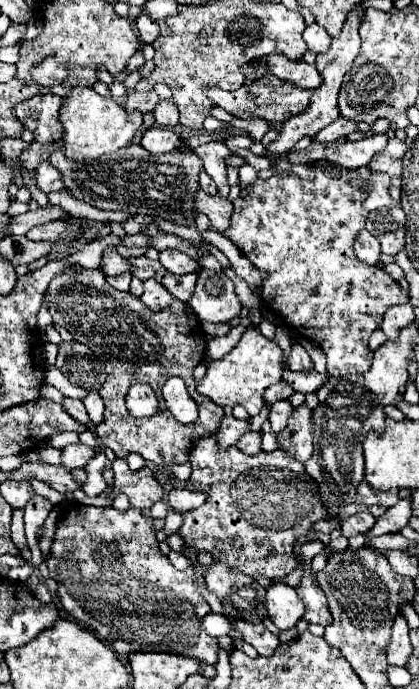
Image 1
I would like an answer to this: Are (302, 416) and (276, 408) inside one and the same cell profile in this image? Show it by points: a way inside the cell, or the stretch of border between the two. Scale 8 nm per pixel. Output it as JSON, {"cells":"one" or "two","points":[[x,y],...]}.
{"cells":"two","points":[[276,434],[280,433],[287,426],[288,418],[291,416],[295,404]]}

